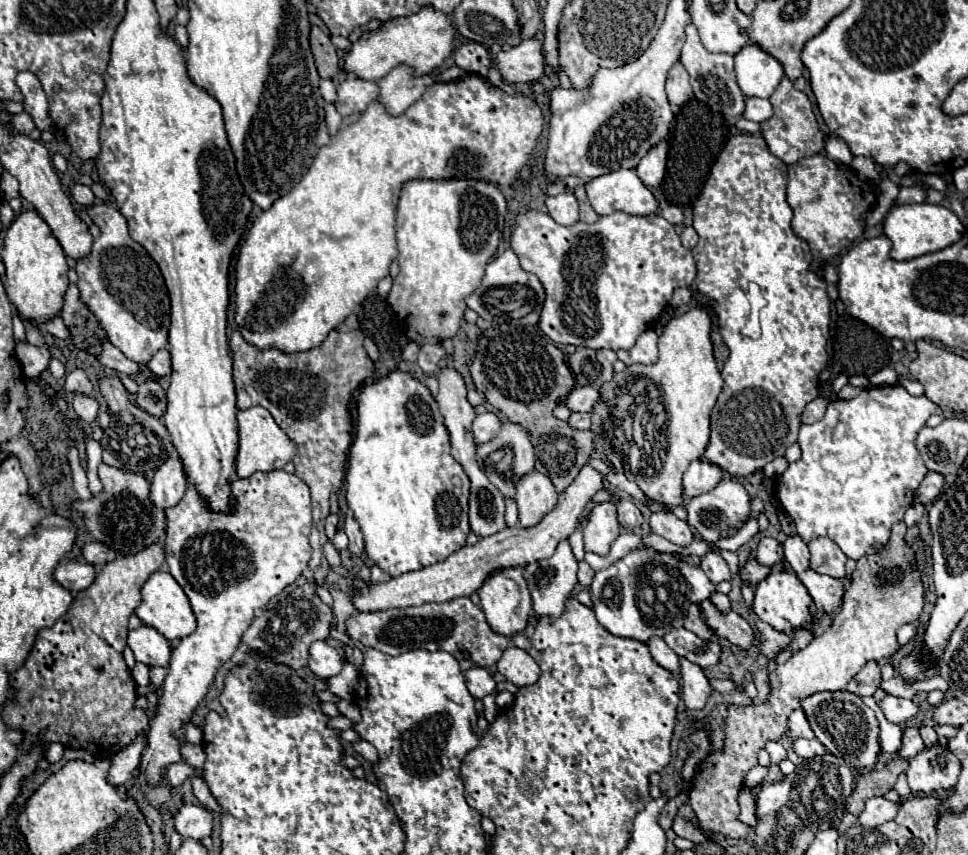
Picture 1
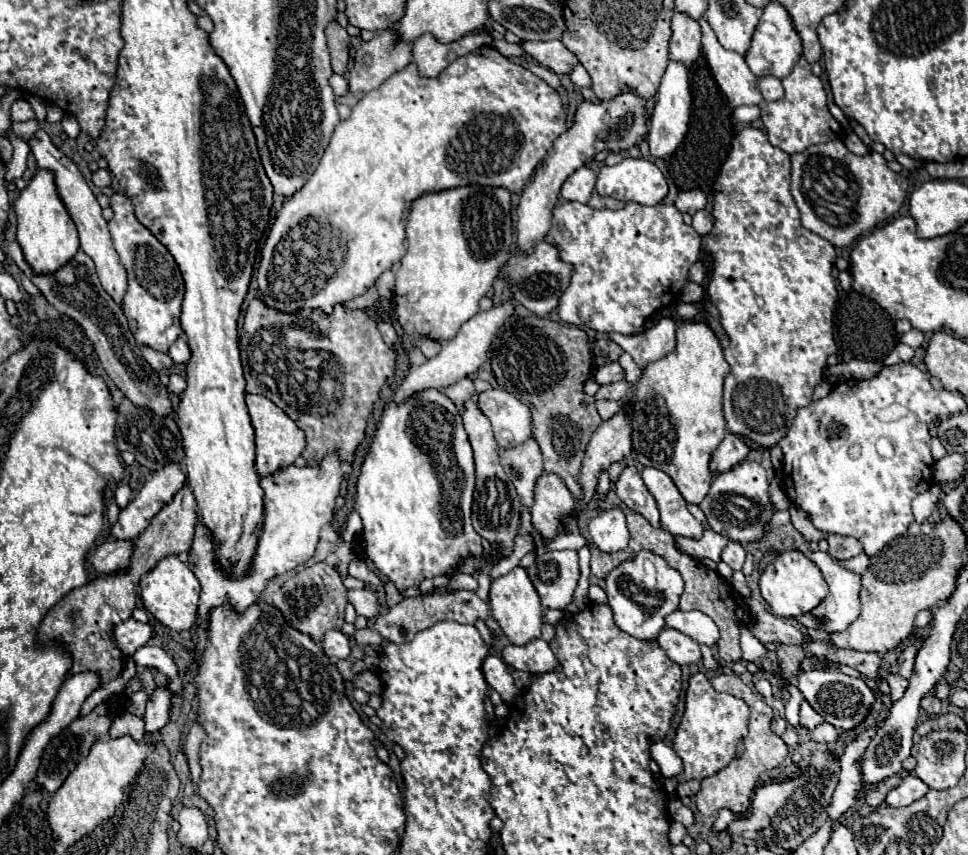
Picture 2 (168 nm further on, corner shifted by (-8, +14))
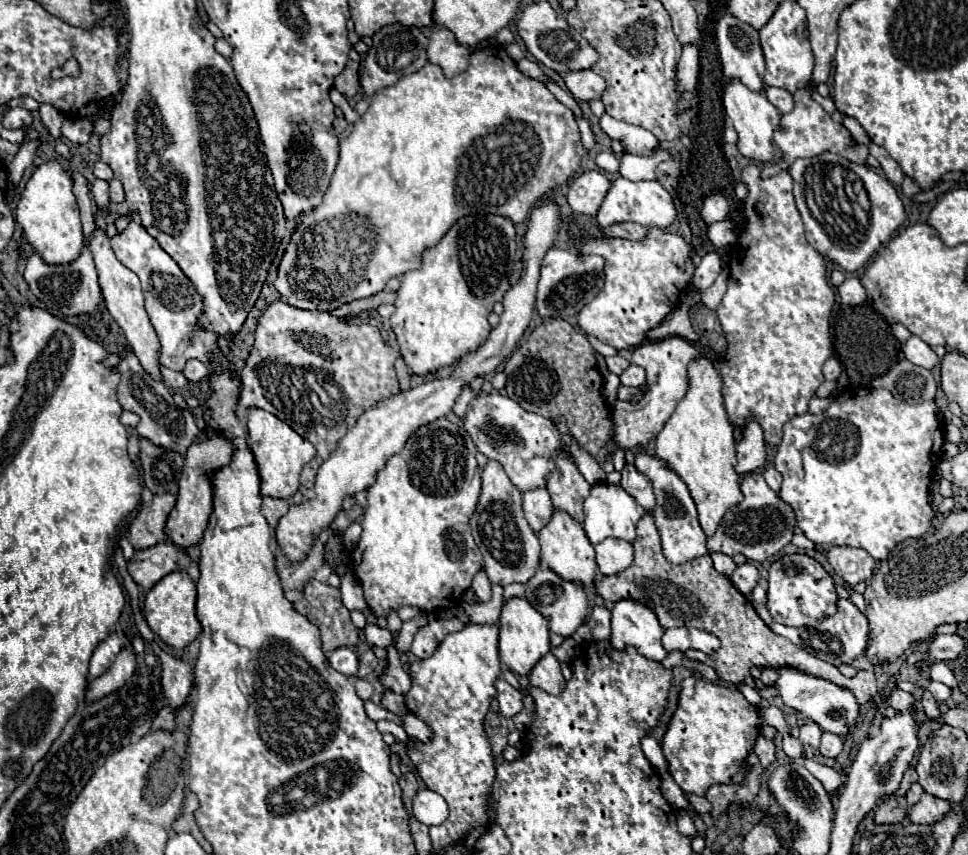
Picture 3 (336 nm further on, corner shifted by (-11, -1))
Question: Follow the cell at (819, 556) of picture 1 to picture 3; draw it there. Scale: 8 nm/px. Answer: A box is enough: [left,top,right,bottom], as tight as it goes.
[828,547,876,585]

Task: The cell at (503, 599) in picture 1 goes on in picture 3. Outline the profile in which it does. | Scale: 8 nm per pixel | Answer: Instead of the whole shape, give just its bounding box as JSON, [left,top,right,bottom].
[500,599,550,677]

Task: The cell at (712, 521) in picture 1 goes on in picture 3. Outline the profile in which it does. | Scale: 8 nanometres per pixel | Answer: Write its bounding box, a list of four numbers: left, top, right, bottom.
[706,471,796,561]

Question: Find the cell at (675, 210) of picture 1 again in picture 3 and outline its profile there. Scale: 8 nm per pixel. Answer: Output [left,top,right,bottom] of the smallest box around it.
[702,193,730,223]

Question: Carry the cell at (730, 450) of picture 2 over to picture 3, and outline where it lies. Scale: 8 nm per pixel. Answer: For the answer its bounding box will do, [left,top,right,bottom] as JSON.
[736,417,766,475]

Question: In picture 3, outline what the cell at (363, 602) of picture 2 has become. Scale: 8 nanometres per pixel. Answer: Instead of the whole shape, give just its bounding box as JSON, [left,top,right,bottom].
[364,625,396,649]

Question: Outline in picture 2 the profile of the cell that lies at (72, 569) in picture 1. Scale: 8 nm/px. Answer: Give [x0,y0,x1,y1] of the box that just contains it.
[89,540,133,574]

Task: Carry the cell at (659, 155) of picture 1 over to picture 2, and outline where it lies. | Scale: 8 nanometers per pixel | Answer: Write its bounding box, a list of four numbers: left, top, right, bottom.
[649,62,691,158]

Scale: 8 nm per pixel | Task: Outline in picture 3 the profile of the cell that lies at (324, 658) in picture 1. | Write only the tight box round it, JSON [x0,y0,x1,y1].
[328,647,358,675]

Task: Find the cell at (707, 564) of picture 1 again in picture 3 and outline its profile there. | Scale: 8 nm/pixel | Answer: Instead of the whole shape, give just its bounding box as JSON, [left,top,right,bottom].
[730,561,760,595]

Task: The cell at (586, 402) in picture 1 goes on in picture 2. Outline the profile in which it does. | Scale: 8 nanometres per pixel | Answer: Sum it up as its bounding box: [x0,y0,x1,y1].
[593,362,623,386]

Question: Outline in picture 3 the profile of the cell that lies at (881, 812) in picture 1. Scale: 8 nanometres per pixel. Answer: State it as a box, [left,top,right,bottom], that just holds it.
[910,793,952,825]

